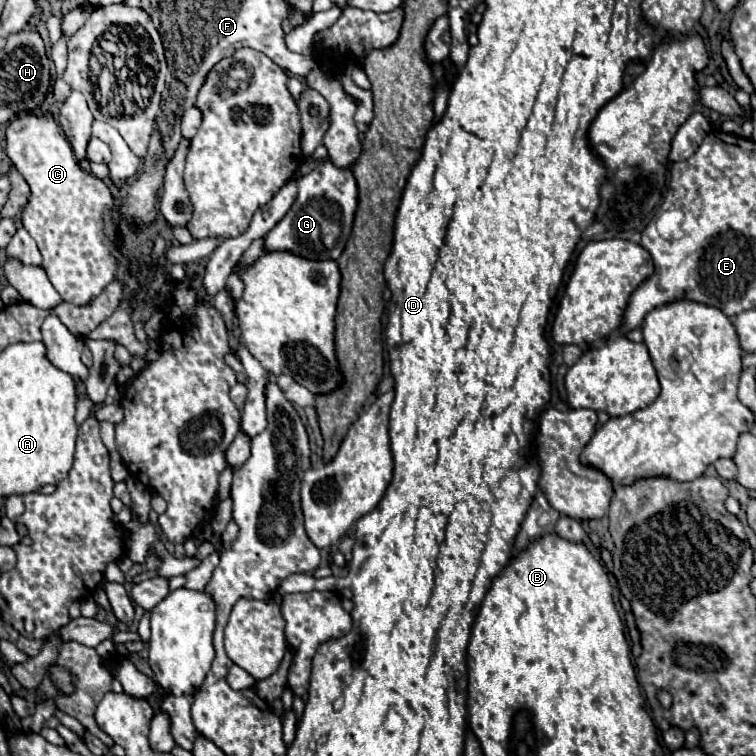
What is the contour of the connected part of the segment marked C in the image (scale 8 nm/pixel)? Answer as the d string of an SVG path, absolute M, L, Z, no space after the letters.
M21 112L21 116L15 116L7 128L7 156L31 188L29 202L21 212L21 224L33 236L43 254L43 270L47 272L53 288L61 294L63 300L77 306L87 304L117 276L113 243L116 242L115 236L119 229L111 222L113 198L109 188L103 180L79 168L69 142L61 134L51 114L37 116L33 112Z

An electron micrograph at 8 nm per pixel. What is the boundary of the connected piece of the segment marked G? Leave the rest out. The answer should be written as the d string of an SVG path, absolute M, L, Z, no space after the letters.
M331 162L319 164L315 170L311 170L307 176L297 180L299 194L291 206L291 210L285 214L285 218L265 236L265 248L267 252L275 250L291 250L303 258L309 260L337 260L345 248L345 242L349 238L351 226L353 226L353 216L357 208L357 182L355 176L349 168L339 168Z

